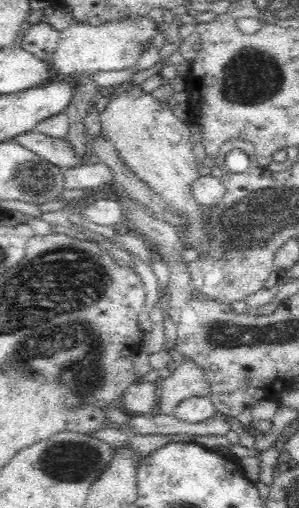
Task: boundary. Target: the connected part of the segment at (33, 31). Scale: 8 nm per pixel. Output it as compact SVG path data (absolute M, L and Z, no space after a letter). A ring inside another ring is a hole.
M43 20L30 26L21 39L20 47L32 53L37 59L49 61L58 46L60 33Z

